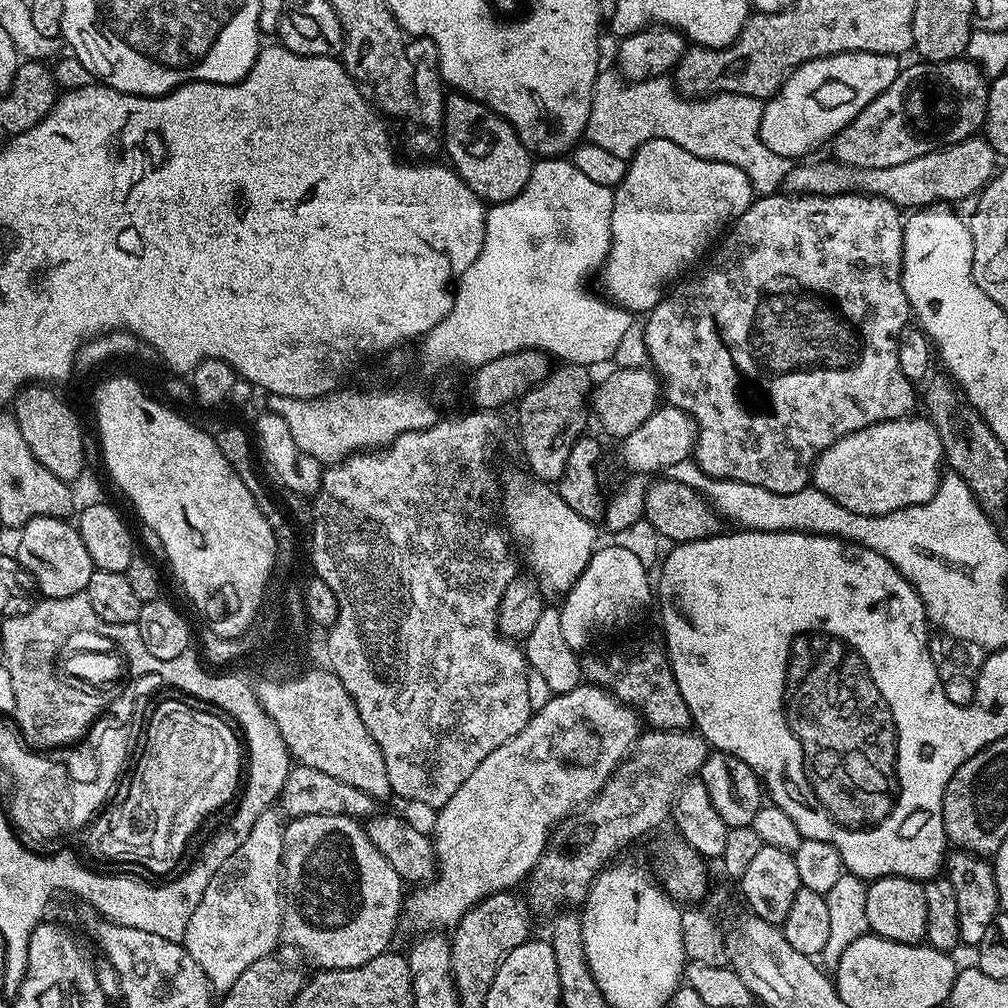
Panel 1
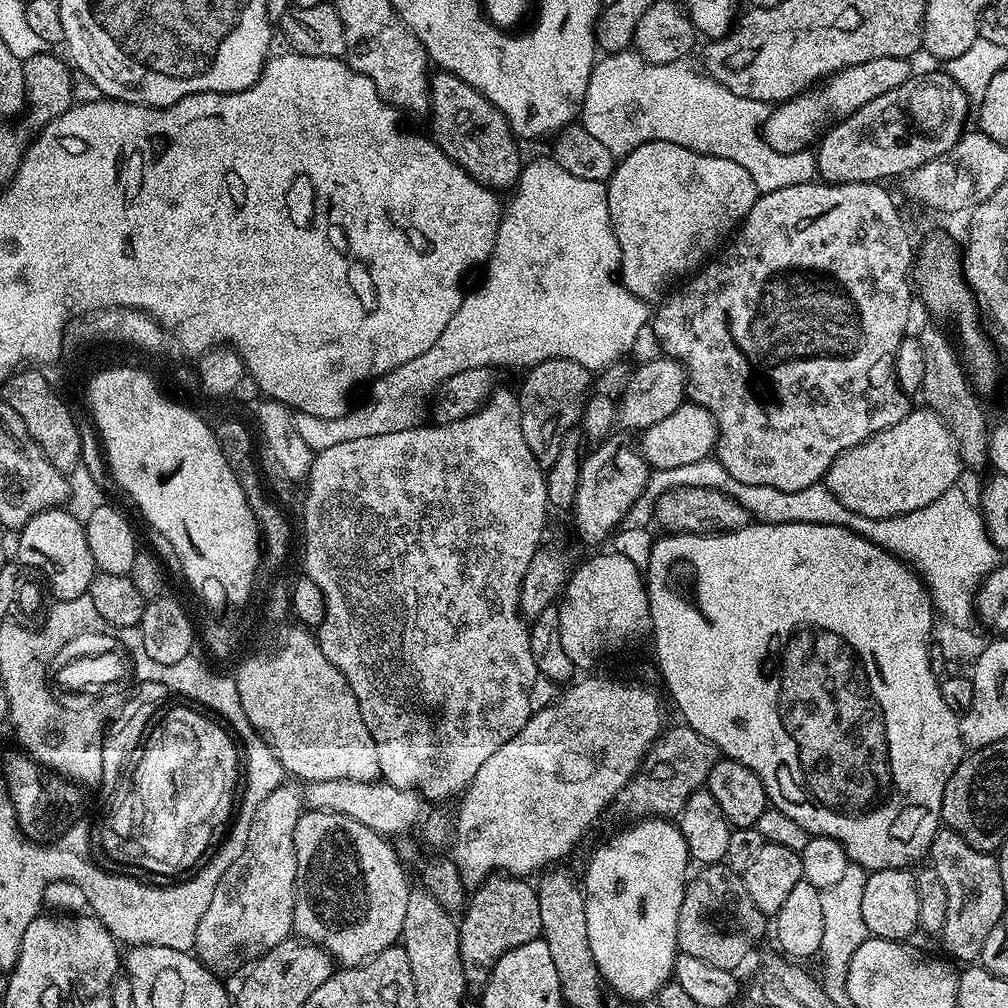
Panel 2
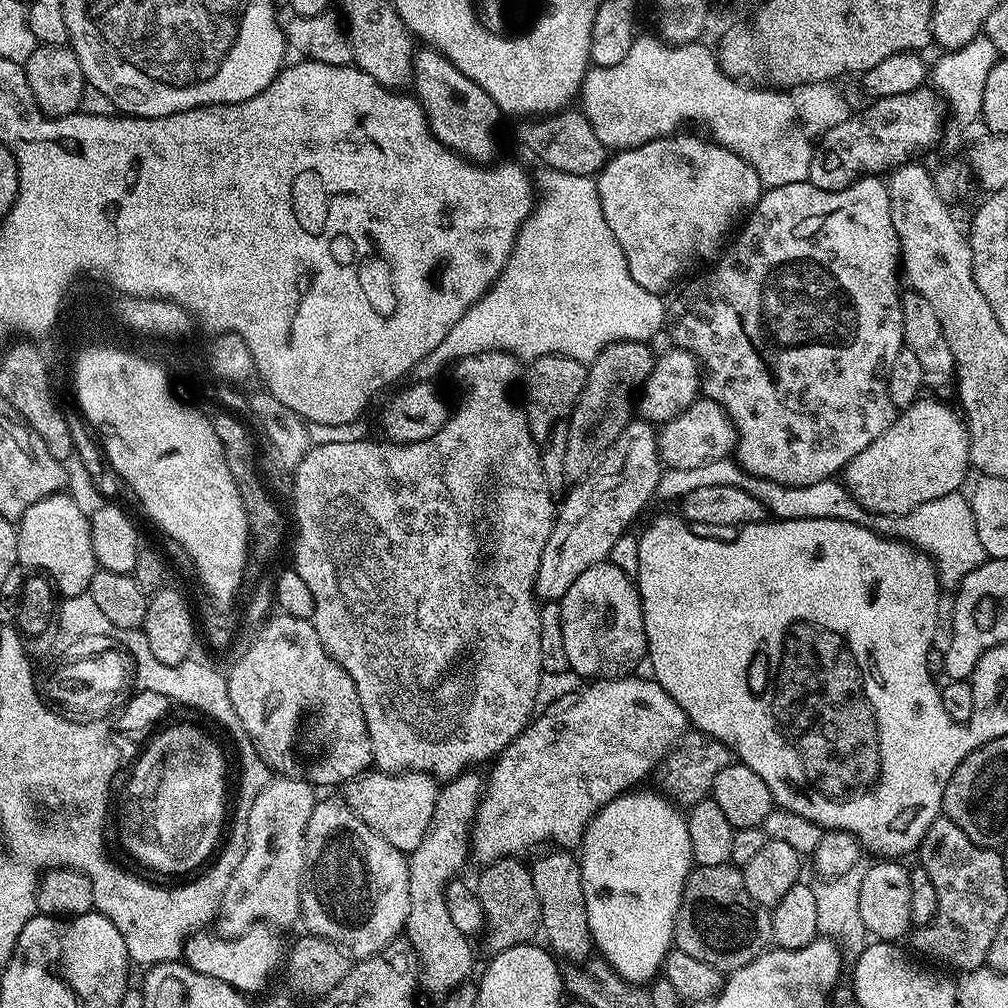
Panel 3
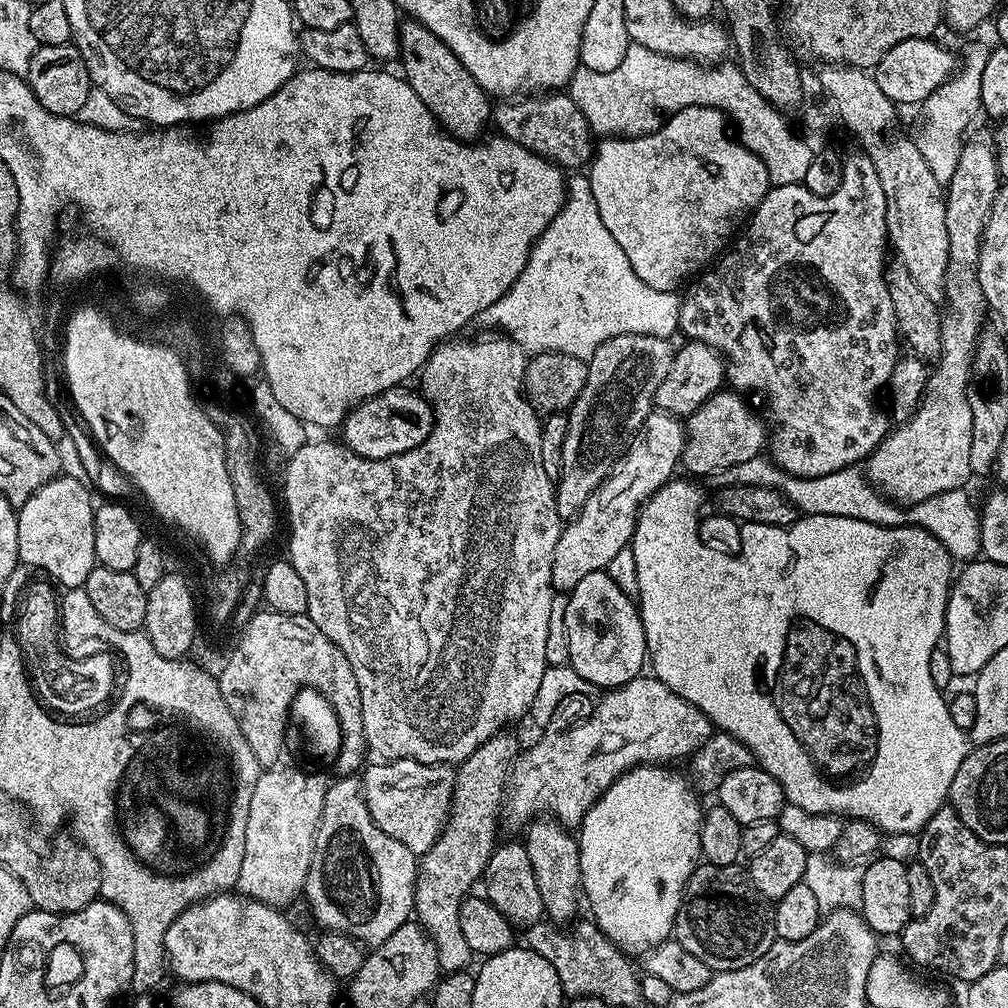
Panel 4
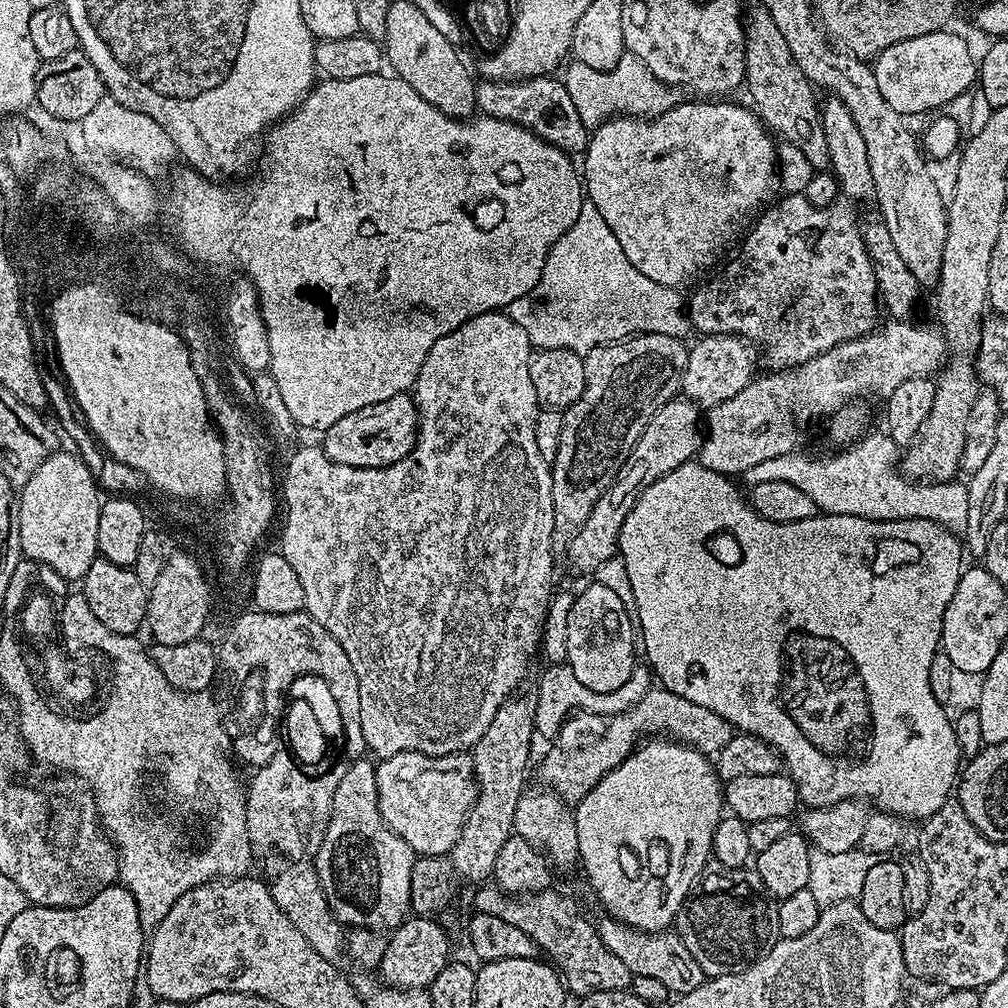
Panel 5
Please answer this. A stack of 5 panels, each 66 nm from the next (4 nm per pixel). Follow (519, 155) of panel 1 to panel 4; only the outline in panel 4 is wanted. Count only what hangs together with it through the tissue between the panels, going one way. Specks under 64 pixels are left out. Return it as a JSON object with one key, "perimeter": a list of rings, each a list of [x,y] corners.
{"perimeter":[[[408,18],[400,25],[399,60],[404,67],[403,79],[407,80],[414,94],[418,94],[422,102],[426,102],[430,114],[441,128],[457,140],[475,141],[479,137],[476,135],[483,130],[484,123],[489,123],[493,105],[484,88],[474,82],[470,70],[466,70],[466,66],[458,62],[454,50],[450,50],[450,46],[446,46],[446,42],[438,38],[438,34],[430,34],[426,26]]]}

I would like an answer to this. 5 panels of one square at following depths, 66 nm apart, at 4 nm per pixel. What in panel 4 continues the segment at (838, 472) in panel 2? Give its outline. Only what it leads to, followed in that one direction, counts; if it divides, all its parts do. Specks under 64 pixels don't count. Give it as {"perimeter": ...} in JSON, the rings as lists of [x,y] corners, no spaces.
{"perimeter":[[[980,132],[974,136],[965,139],[962,158],[958,158],[958,167],[954,170],[954,178],[950,178],[946,186],[944,198],[950,258],[944,279],[946,299],[940,318],[940,359],[931,369],[918,410],[909,420],[893,427],[866,461],[869,484],[901,506],[924,502],[926,498],[946,494],[946,490],[964,488],[968,476],[973,475],[970,438],[974,430],[974,414],[970,410],[968,375],[971,377],[974,372],[976,342],[982,335],[980,308],[985,307],[982,286],[978,282],[980,243],[984,240],[984,230],[992,217],[994,198],[1002,183],[993,134]]]}

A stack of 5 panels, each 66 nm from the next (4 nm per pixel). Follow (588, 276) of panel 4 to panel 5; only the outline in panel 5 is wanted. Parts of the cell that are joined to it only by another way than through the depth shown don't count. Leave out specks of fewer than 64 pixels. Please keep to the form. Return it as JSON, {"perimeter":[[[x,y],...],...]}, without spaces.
{"perimeter":[[[585,202],[578,214],[578,222],[554,242],[550,254],[540,272],[540,281],[527,296],[518,298],[509,304],[506,311],[514,322],[526,330],[528,341],[533,349],[565,348],[571,352],[587,354],[600,344],[613,344],[616,340],[627,340],[642,332],[657,332],[667,336],[687,337],[690,332],[690,321],[686,311],[686,300],[674,288],[667,288],[642,274],[626,258],[618,238],[614,238],[614,230],[606,226],[606,218],[598,214],[591,202]]]}

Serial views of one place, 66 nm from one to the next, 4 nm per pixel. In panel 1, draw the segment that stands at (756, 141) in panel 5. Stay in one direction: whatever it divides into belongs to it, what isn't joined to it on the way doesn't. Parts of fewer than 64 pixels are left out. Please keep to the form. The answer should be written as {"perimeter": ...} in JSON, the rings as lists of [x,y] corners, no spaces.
{"perimeter":[[[654,138],[650,142],[646,142],[628,160],[626,178],[622,178],[622,182],[614,189],[612,194],[612,217],[610,218],[612,249],[608,251],[608,257],[604,259],[604,267],[602,269],[604,288],[608,291],[606,293],[607,299],[611,303],[618,305],[619,308],[624,308],[627,312],[633,314],[639,314],[639,312],[647,314],[651,312],[653,308],[660,305],[661,300],[664,299],[666,293],[669,291],[670,285],[673,282],[679,281],[685,275],[683,272],[695,260],[702,259],[701,261],[703,261],[705,259],[706,253],[713,247],[712,240],[717,239],[716,241],[719,241],[722,234],[727,233],[732,225],[736,223],[736,219],[752,205],[753,199],[754,193],[750,178],[746,178],[746,174],[742,174],[742,170],[738,170],[738,166],[730,166],[726,162],[714,162],[706,158],[698,158],[694,154],[682,150],[682,146],[674,146],[674,142],[666,142],[666,138]]]}

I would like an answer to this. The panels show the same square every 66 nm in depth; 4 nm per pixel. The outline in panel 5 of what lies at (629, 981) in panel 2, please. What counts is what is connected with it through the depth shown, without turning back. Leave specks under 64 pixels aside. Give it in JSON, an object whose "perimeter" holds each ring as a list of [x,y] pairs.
{"perimeter":[[[652,738],[641,743],[618,767],[605,774],[602,782],[574,808],[579,863],[584,864],[588,884],[608,911],[605,913],[641,932],[671,929],[684,899],[691,893],[692,883],[701,879],[704,863],[712,856],[712,835],[725,812],[720,775],[703,752],[671,738]]]}

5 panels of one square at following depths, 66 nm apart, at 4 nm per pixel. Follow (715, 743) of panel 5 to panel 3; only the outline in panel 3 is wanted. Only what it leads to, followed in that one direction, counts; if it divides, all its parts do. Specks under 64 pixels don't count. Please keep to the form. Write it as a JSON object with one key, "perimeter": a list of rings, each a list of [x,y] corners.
{"perimeter":[[[625,674],[615,678],[596,678],[587,685],[588,696],[584,696],[584,700],[580,700],[580,704],[576,704],[576,708],[572,708],[572,712],[564,712],[564,708],[550,708],[546,712],[541,712],[529,723],[524,729],[524,733],[518,738],[514,738],[514,742],[510,742],[510,746],[506,746],[500,753],[498,759],[491,765],[492,773],[486,776],[484,785],[484,795],[480,797],[480,805],[476,811],[476,821],[472,824],[472,835],[470,837],[470,856],[473,861],[481,860],[481,865],[487,866],[495,860],[501,860],[507,856],[523,857],[523,852],[531,850],[535,844],[544,844],[547,840],[553,840],[553,845],[559,846],[564,850],[572,850],[583,841],[584,831],[588,829],[588,824],[596,815],[601,812],[615,796],[635,789],[636,784],[643,776],[651,777],[659,768],[661,760],[684,739],[689,731],[688,715],[682,710],[682,706],[678,706],[678,702],[674,702],[674,698],[670,698],[670,694],[666,694],[666,690],[662,690],[662,686],[657,680],[640,676],[632,676],[636,674]]]}

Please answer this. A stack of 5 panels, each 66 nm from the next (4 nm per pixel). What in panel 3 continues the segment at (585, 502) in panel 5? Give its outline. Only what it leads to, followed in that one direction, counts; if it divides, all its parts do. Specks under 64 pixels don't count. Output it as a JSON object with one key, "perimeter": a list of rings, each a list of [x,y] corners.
{"perimeter":[[[620,340],[609,348],[603,348],[587,365],[586,386],[567,421],[564,475],[569,481],[579,482],[589,476],[633,420],[638,397],[656,365],[657,357],[648,347],[647,343],[639,340]]]}

